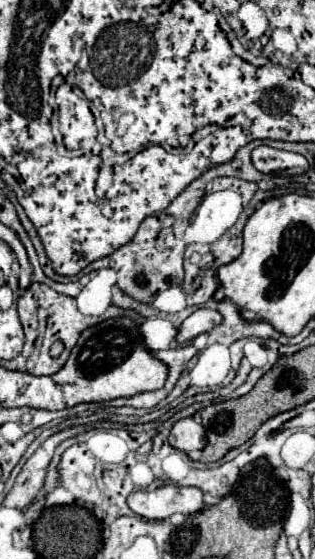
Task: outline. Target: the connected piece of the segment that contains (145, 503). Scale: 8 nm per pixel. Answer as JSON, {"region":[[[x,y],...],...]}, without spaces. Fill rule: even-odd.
{"region":[[[163,485],[153,491],[133,491],[127,497],[127,505],[133,513],[145,519],[167,519],[173,513],[191,515],[205,509],[203,493],[197,487]]]}

